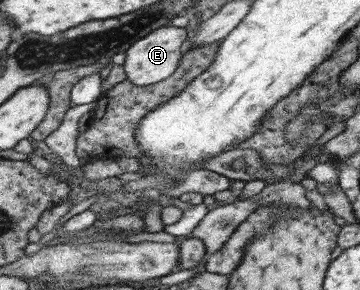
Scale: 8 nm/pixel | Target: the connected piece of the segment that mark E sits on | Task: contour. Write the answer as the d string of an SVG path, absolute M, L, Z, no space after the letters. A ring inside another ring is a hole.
M182 24L179 27L166 25L155 28L125 50L122 68L126 80L136 86L148 86L166 79L178 67L186 40L186 30Z

